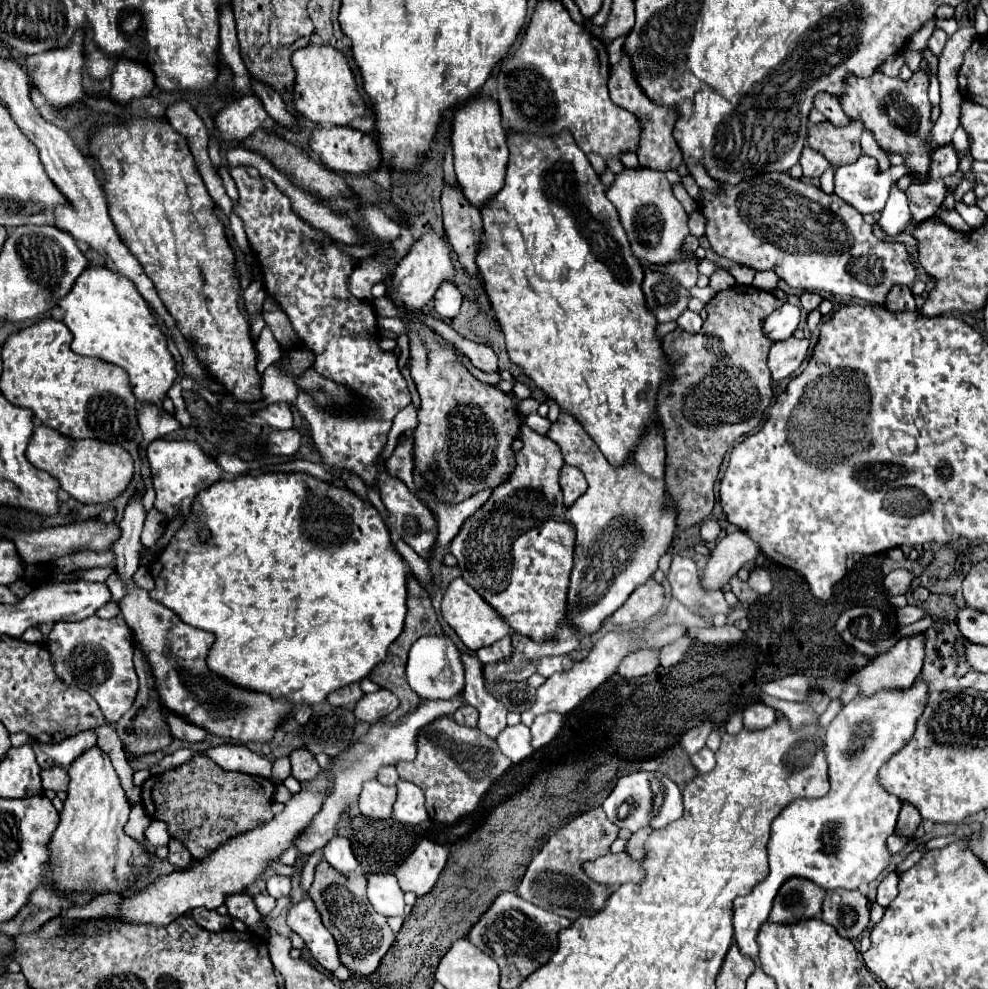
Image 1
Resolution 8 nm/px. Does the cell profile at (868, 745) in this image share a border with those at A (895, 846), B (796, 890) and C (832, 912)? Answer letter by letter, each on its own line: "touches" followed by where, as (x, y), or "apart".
A: touches (886, 844)
B: touches (786, 880)
C: touches (846, 889)

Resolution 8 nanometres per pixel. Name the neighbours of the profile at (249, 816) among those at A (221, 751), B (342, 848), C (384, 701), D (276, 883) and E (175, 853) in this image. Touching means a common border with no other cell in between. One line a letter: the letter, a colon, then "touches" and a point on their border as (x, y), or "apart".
A: touches (232, 770)
B: apart
C: apart
D: apart
E: touches (184, 847)

